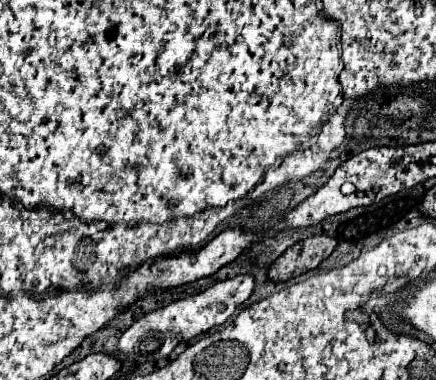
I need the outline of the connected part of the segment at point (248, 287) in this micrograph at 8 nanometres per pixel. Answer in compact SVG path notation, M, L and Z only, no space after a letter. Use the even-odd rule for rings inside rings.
M237 275L233 279L225 279L225 281L217 281L215 285L207 287L205 291L197 293L197 295L191 295L191 297L185 297L185 299L179 299L179 301L173 301L161 309L155 309L151 313L147 313L145 317L141 317L139 321L135 321L119 339L119 351L127 357L135 357L137 361L153 361L153 359L159 359L159 357L167 357L175 347L177 343L181 341L189 341L193 337L199 337L203 335L205 331L209 331L211 327L215 325L223 325L231 315L233 311L243 305L249 295L253 293L253 287L255 287L255 277L253 275ZM147 331L161 331L165 335L163 339L163 345L159 347L159 351L155 355L149 355L149 357L143 357L135 351L139 339L147 333Z

